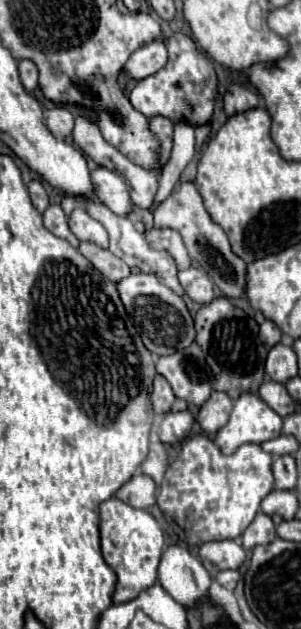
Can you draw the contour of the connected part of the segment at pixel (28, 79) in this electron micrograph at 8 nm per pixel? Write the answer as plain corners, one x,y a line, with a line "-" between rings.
20,60
18,62
18,72
22,78
22,84
28,92
32,92
38,86
38,68
32,60

